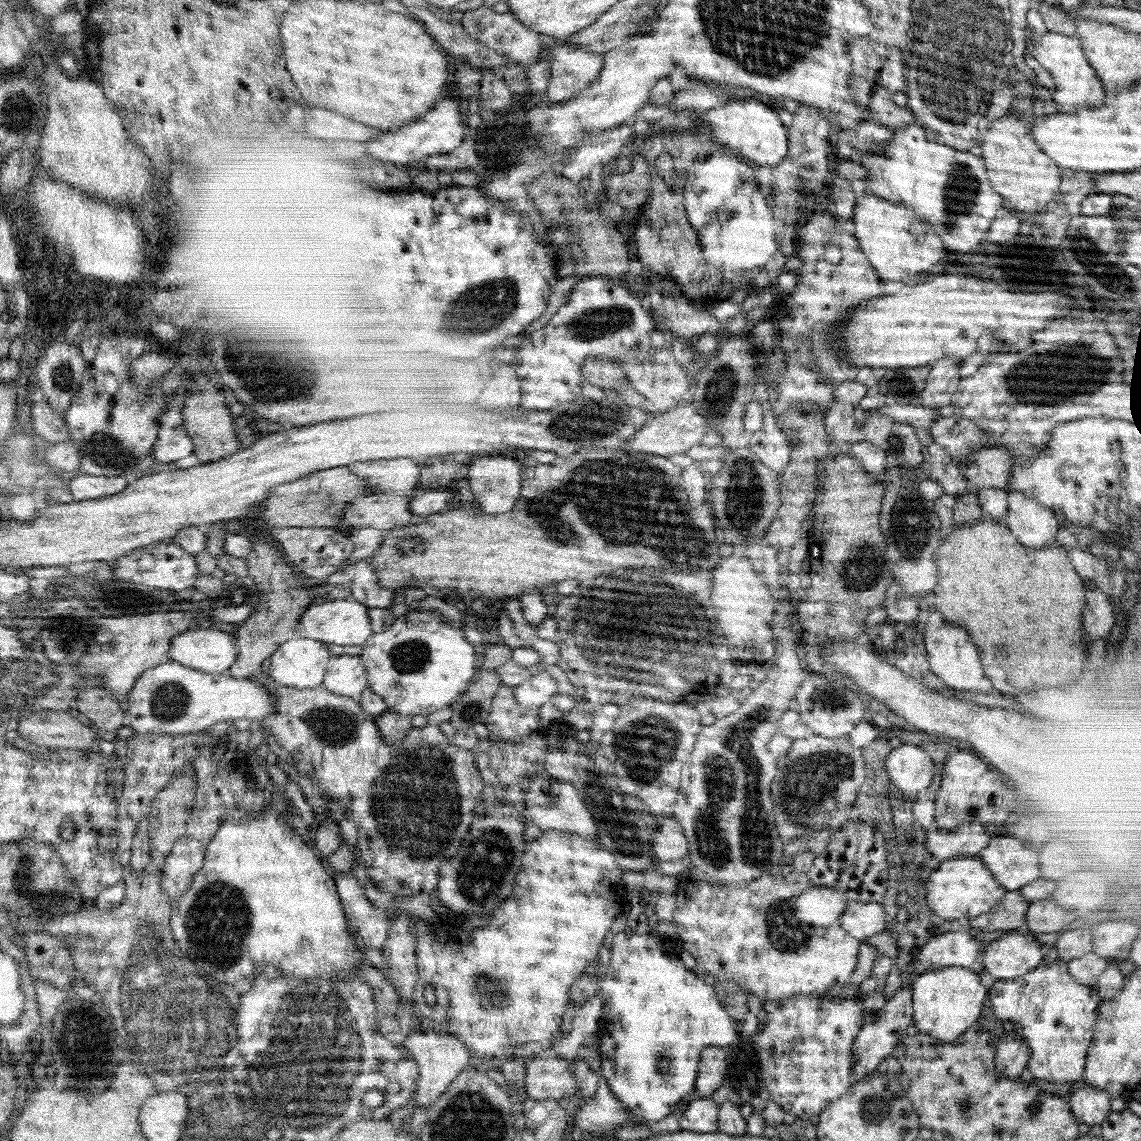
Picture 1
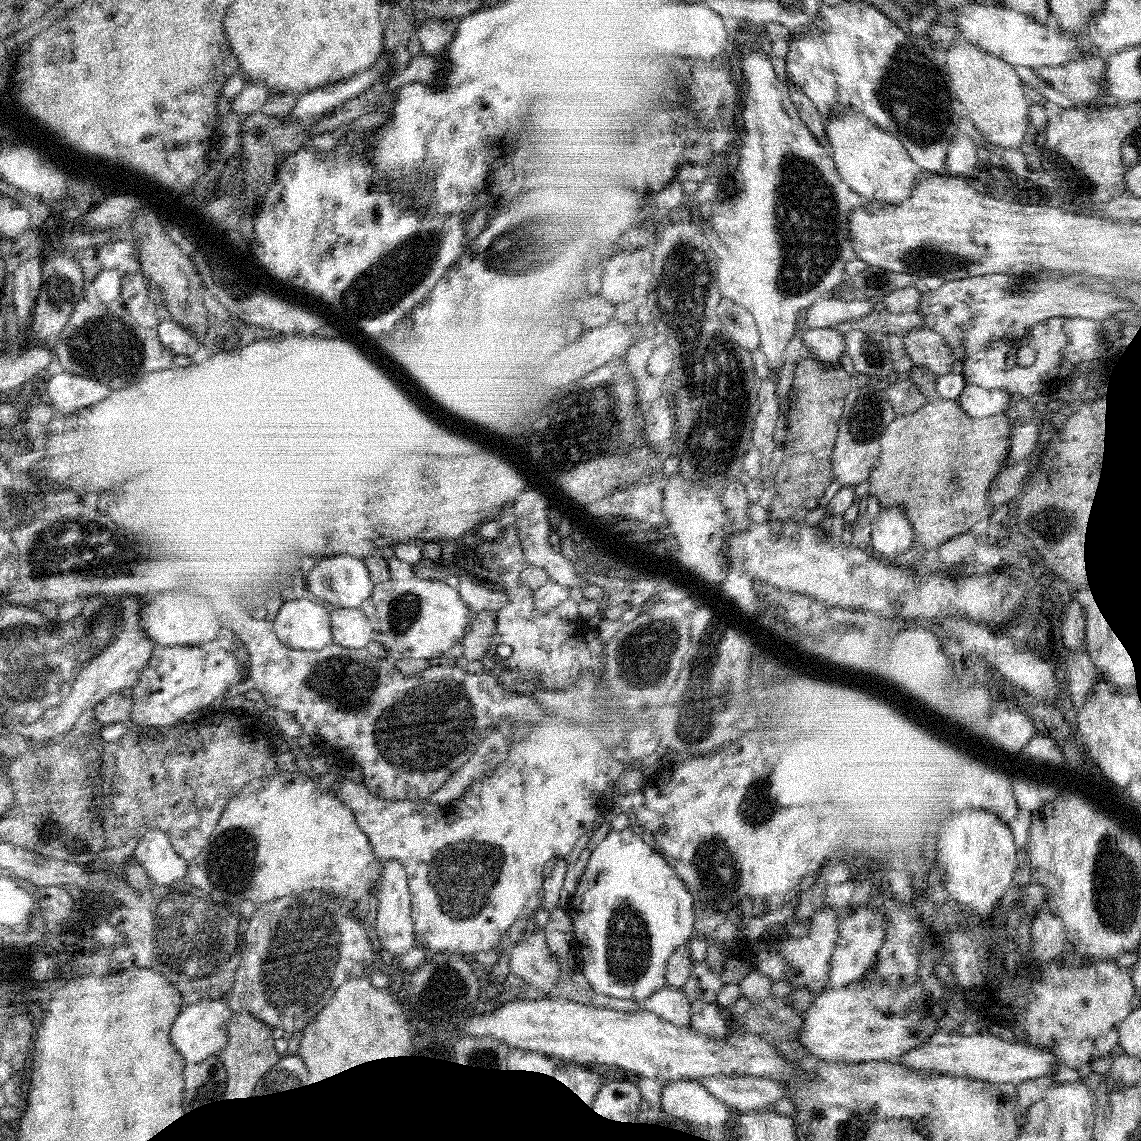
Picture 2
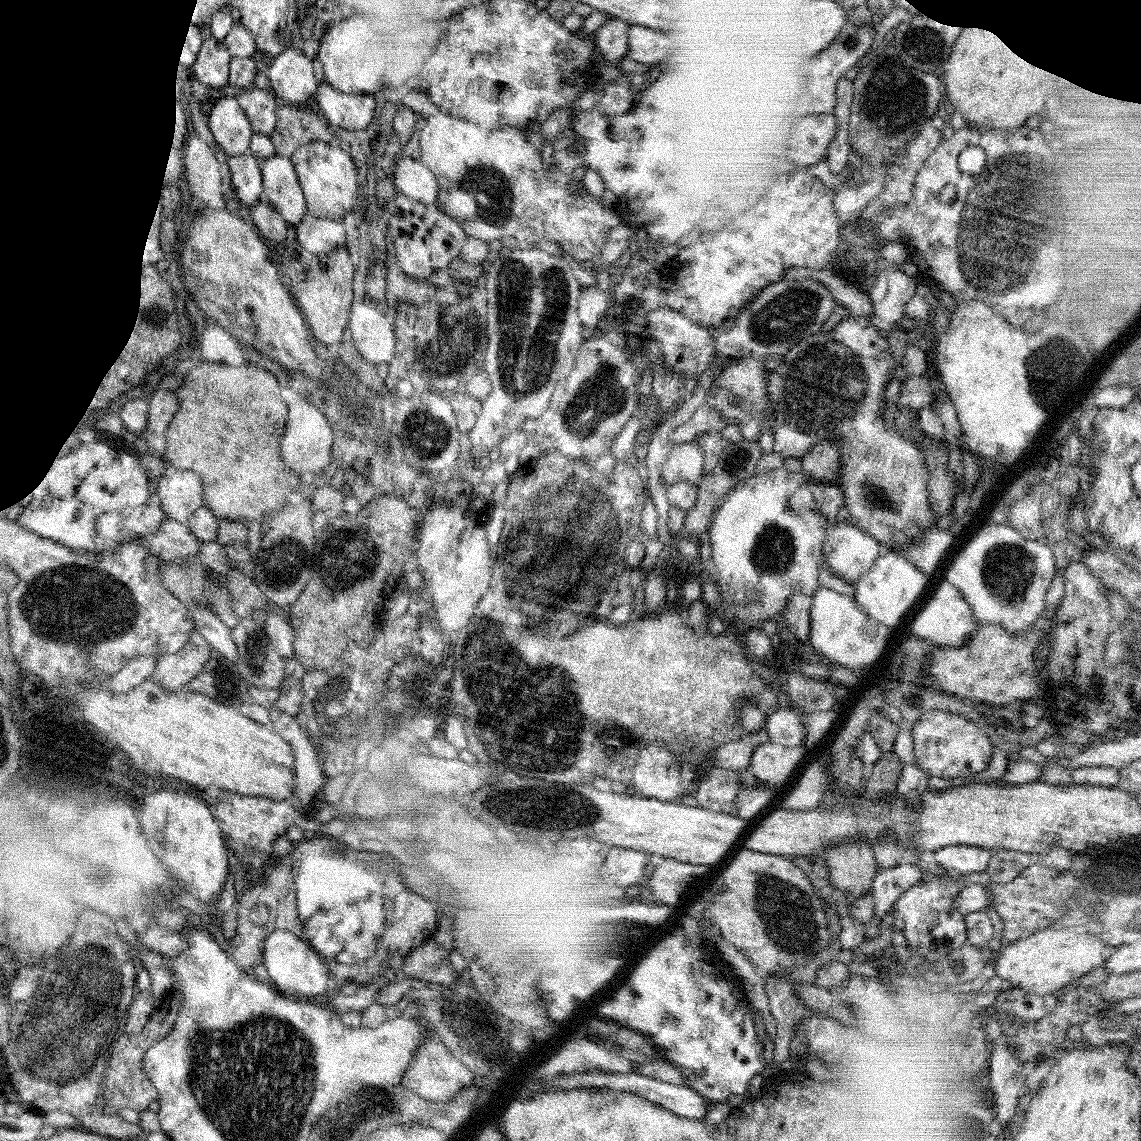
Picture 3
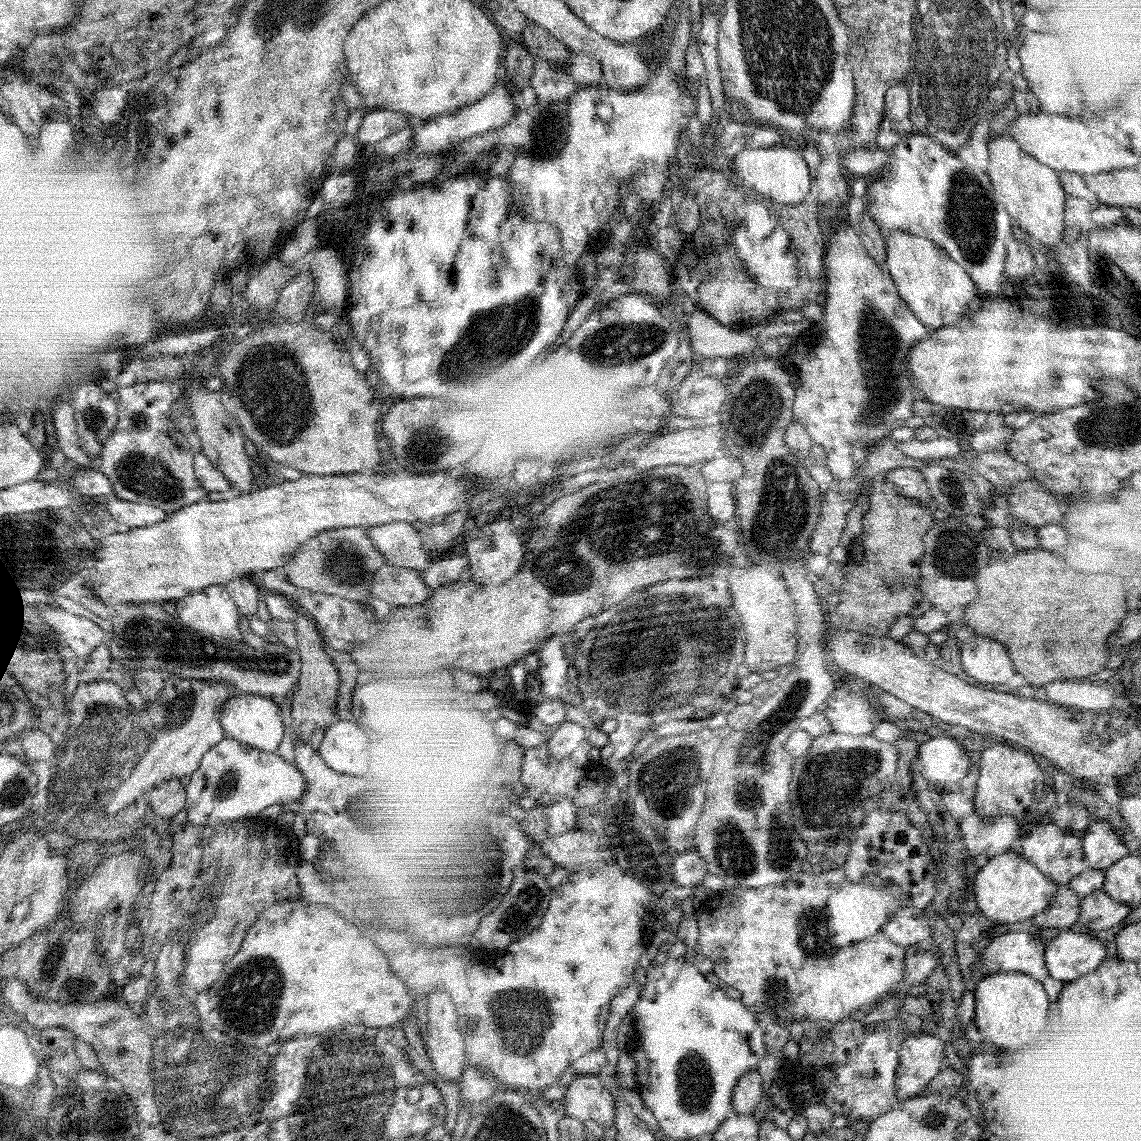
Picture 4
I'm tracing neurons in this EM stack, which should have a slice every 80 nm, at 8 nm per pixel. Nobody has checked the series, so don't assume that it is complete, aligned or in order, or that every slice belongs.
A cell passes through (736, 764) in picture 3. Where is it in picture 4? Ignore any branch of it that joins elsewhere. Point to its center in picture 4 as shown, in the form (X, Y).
(439, 572)

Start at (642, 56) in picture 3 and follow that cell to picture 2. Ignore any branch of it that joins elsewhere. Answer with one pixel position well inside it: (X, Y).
(672, 1005)

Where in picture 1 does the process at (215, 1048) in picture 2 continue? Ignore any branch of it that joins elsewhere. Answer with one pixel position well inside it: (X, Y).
(164, 1114)

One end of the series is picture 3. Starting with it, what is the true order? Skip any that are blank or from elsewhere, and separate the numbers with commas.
3, 1, 4, 2

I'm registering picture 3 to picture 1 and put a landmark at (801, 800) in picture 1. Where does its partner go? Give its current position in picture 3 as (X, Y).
(467, 323)

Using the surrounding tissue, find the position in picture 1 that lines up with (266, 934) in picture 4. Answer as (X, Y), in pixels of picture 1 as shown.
(229, 860)

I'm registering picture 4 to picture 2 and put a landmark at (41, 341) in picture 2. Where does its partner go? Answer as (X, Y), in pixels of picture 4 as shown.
(85, 470)

